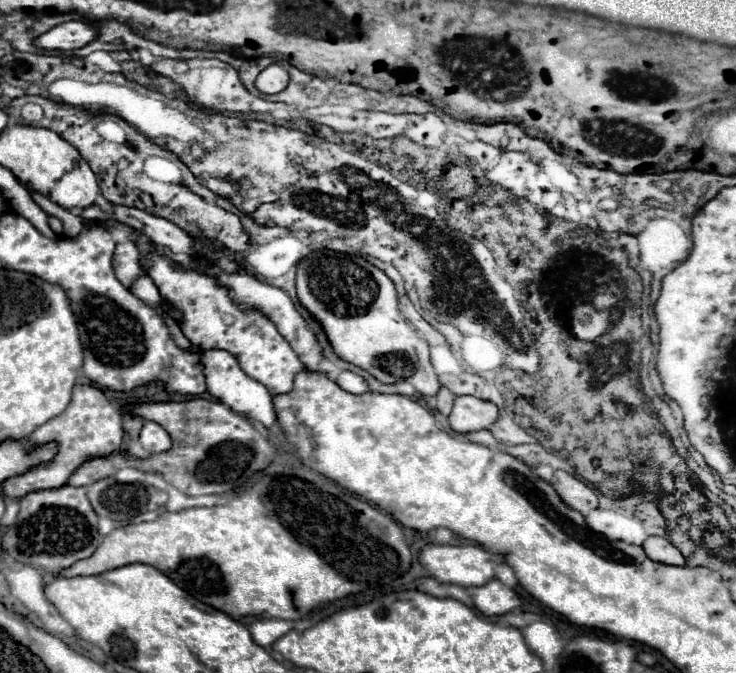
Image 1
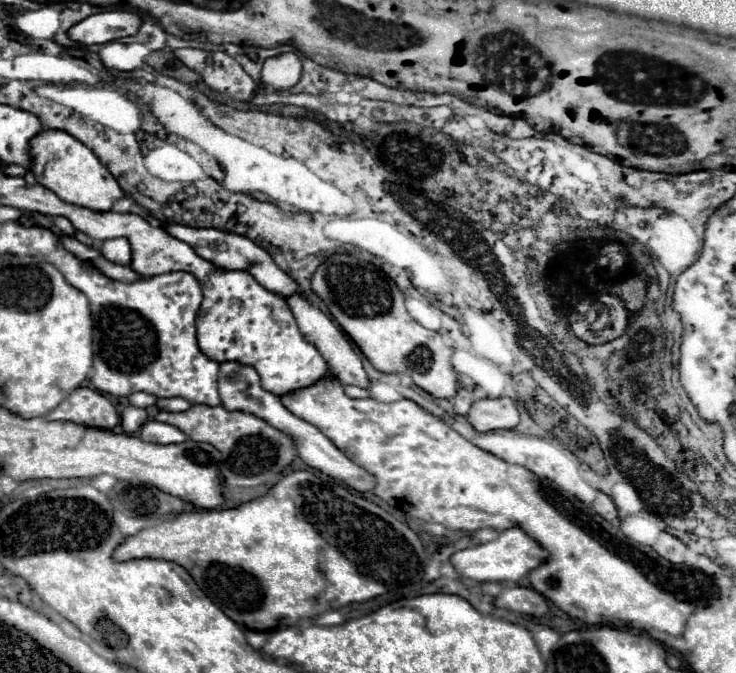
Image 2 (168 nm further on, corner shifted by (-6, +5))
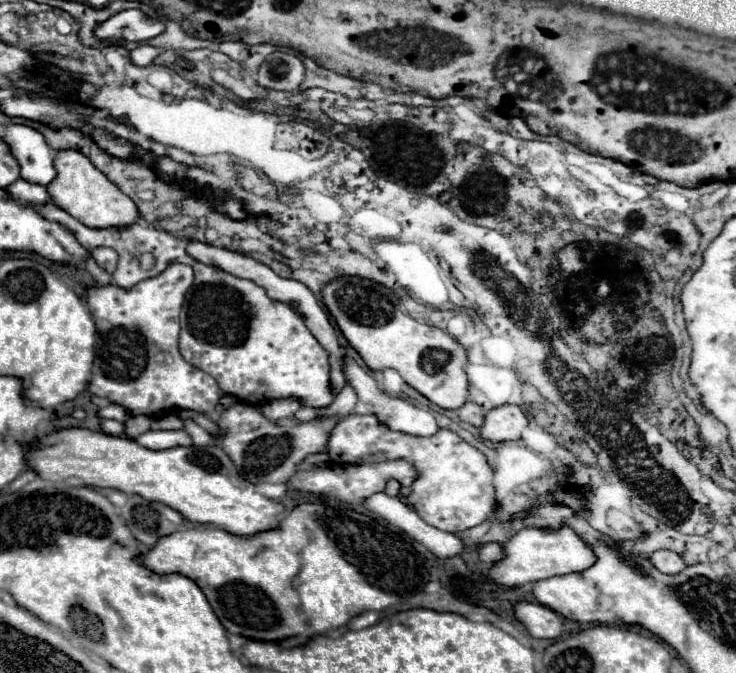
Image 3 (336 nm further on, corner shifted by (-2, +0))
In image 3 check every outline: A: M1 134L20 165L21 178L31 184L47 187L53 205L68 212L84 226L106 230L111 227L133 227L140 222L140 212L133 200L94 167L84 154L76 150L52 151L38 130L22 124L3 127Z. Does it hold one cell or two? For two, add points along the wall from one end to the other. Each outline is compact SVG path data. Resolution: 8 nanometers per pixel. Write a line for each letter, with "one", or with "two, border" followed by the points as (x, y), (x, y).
A: two, border (55, 151), (52, 156), (56, 173), (47, 187)

